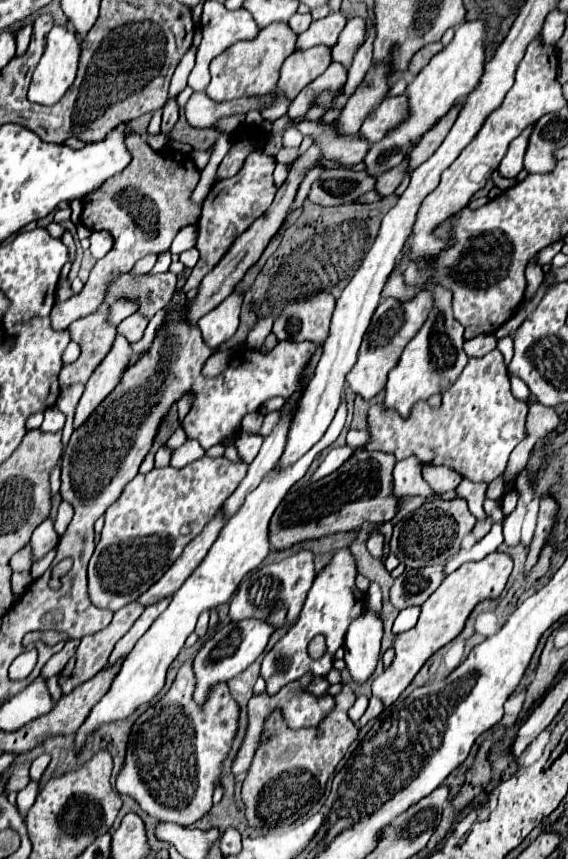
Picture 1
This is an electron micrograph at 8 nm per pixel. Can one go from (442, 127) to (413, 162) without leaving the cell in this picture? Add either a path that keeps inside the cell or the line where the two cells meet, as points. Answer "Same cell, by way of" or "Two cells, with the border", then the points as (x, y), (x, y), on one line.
Same cell, by way of (424, 143)

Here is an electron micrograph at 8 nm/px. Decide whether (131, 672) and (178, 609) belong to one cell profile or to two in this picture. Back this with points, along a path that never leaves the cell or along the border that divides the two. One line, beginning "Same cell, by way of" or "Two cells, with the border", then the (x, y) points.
Same cell, by way of (159, 640)

